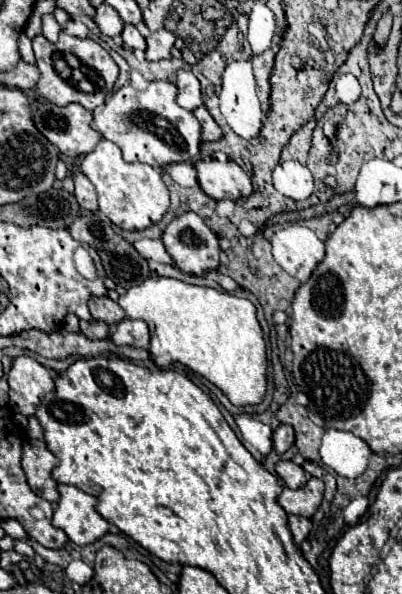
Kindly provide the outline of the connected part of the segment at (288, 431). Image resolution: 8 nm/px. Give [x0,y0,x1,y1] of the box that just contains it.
[274,424,294,454]

